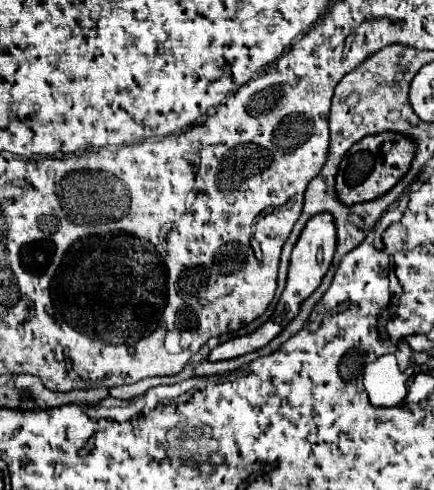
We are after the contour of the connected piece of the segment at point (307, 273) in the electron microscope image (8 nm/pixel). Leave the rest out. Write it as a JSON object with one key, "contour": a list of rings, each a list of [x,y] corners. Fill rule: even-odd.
{"contour":[[[319,213],[313,219],[309,219],[303,233],[299,235],[297,245],[293,247],[287,285],[285,285],[285,291],[283,291],[283,297],[295,297],[295,315],[297,315],[301,303],[319,287],[323,275],[327,273],[327,269],[331,265],[331,259],[335,255],[335,243],[337,243],[335,223],[333,223],[333,217],[329,213]]]}

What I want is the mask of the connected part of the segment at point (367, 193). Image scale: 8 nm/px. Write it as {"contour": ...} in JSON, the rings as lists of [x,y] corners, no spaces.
{"contour":[[[379,133],[357,141],[341,159],[335,179],[337,199],[343,205],[355,205],[379,199],[391,187],[395,187],[395,183],[401,181],[401,177],[407,173],[413,161],[413,151],[415,143],[399,133]]]}

